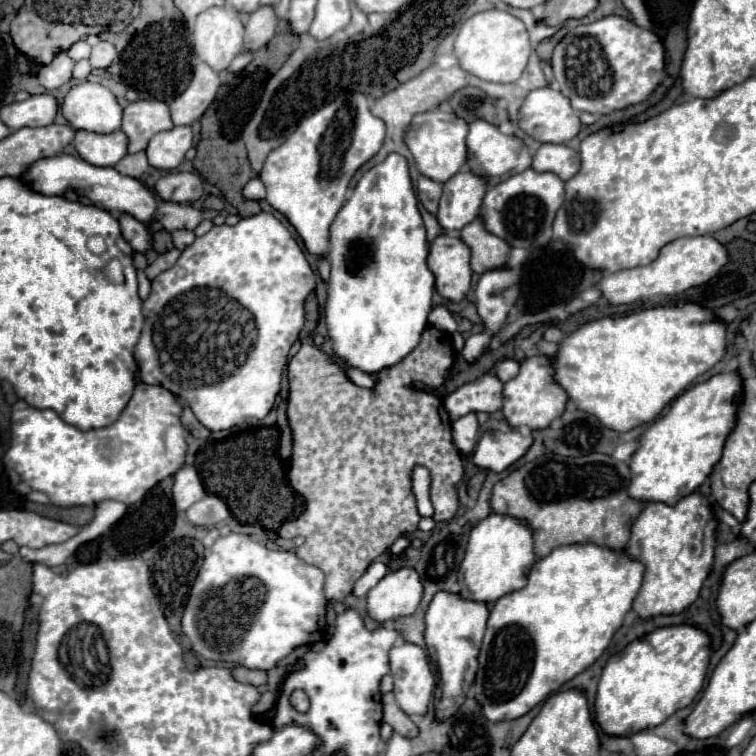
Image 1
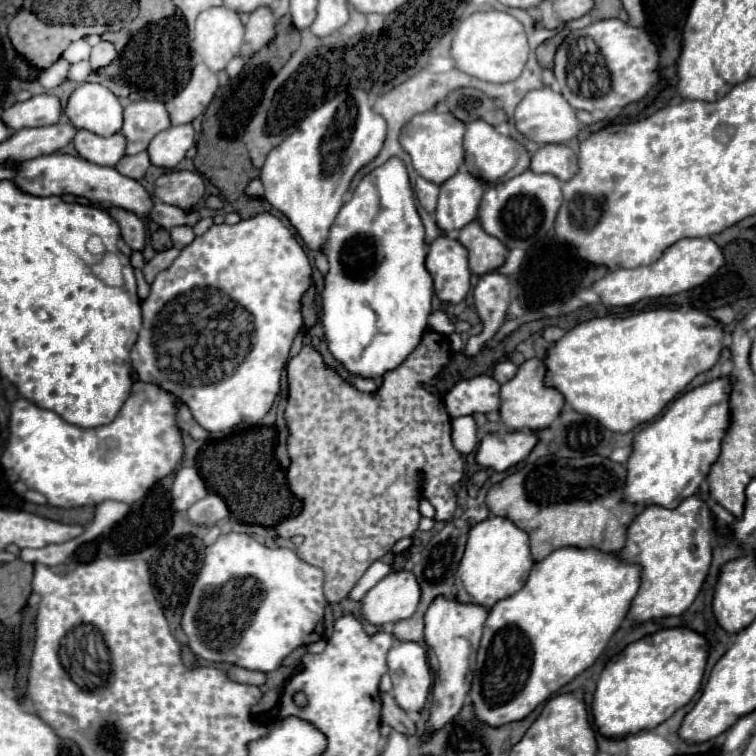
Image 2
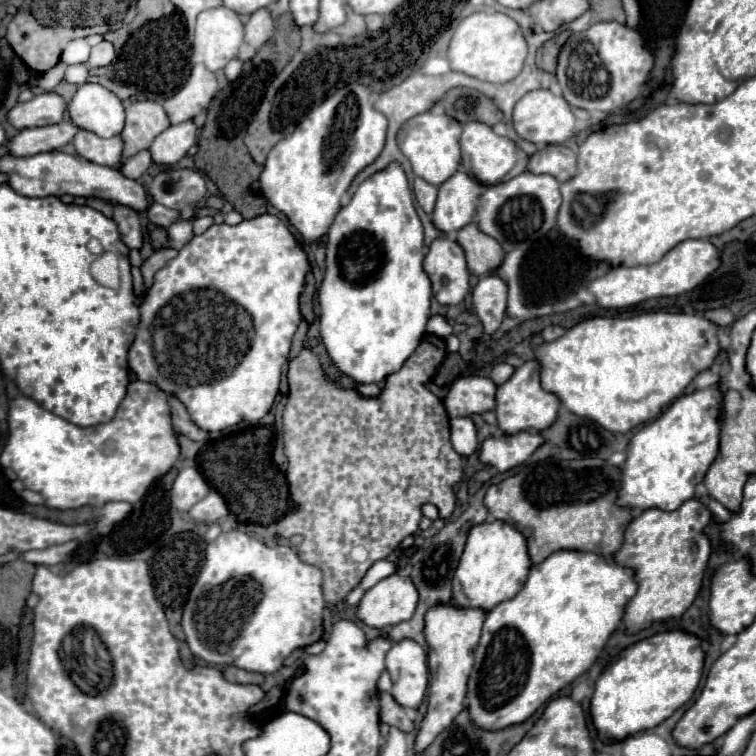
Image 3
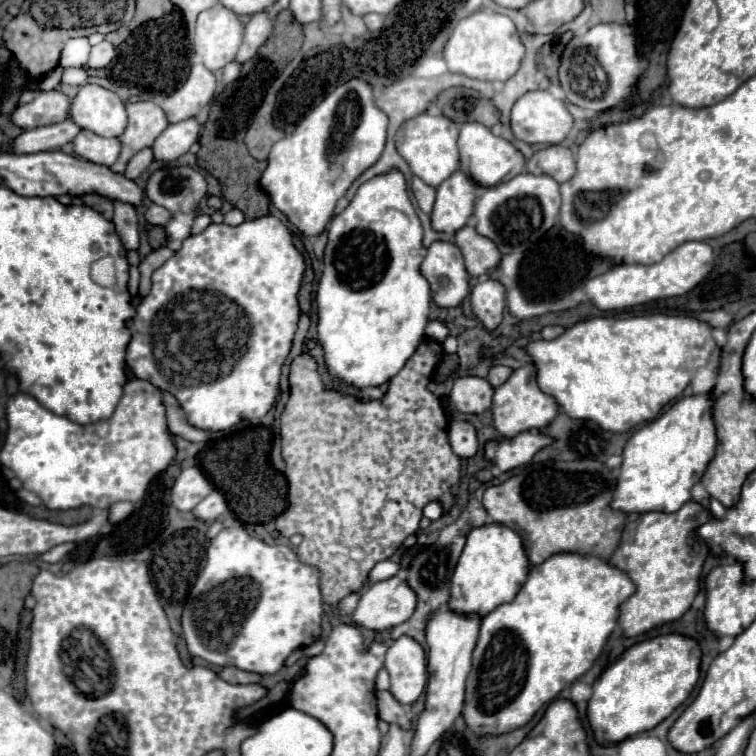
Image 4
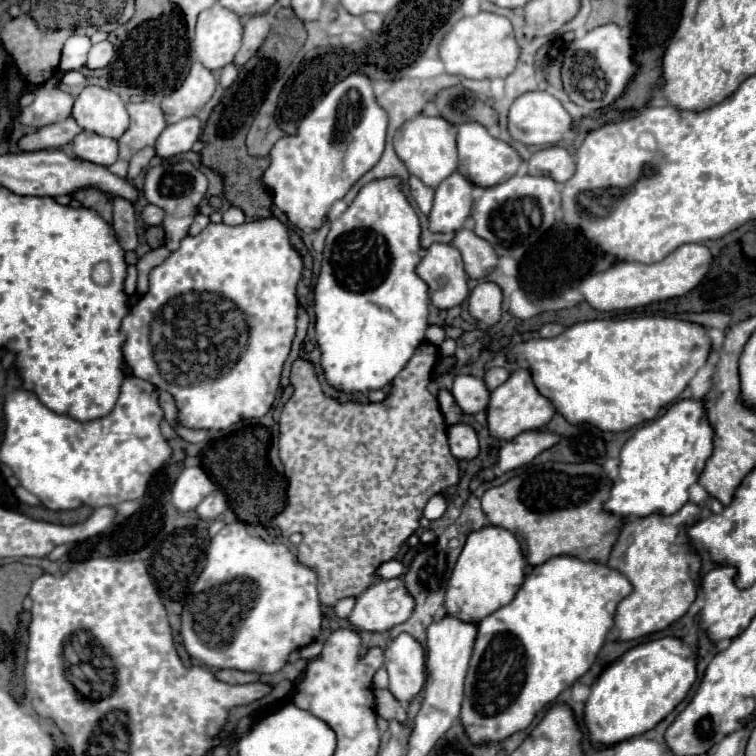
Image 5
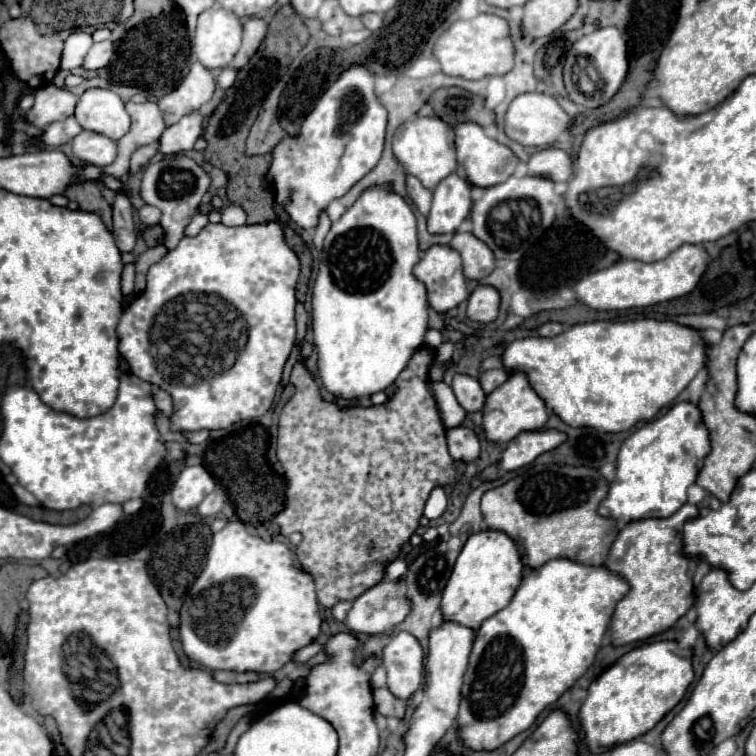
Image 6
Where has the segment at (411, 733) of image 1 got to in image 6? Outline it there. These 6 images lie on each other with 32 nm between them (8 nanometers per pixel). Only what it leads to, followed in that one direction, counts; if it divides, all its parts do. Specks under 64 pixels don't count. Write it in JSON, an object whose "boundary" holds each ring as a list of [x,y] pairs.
{"boundary":[[[374,688],[372,696],[374,696],[376,712],[384,716],[396,716],[396,718],[404,716],[404,700],[396,698],[388,688]]]}

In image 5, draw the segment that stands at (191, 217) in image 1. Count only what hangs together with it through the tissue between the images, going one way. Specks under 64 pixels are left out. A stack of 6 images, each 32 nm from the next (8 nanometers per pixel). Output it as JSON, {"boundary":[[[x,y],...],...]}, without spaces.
{"boundary":[[[146,206],[144,210],[142,210],[142,220],[144,220],[144,224],[148,224],[148,226],[156,226],[156,224],[162,224],[162,220],[164,220],[164,210],[160,210],[160,208],[156,208],[156,206]]]}

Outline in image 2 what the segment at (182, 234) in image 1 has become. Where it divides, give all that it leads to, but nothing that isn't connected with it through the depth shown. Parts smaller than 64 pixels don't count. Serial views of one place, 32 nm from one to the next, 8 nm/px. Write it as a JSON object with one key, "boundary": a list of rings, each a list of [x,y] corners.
{"boundary":[[[174,226],[170,230],[170,238],[172,238],[172,244],[174,248],[182,250],[184,246],[188,246],[192,240],[194,240],[194,232],[190,226]]]}

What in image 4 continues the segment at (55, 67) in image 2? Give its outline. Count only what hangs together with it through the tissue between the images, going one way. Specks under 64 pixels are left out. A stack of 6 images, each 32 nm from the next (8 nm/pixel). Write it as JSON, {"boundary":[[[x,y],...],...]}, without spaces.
{"boundary":[[[58,66],[56,70],[52,70],[48,76],[44,76],[44,80],[40,80],[40,88],[44,90],[54,90],[58,84],[60,84],[60,78],[62,78],[62,68]]]}

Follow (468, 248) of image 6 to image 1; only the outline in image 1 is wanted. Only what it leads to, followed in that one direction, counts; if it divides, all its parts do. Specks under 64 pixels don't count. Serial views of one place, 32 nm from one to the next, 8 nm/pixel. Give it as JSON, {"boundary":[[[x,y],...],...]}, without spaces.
{"boundary":[[[476,218],[472,224],[464,226],[460,230],[462,242],[470,248],[470,268],[476,274],[502,268],[508,262],[510,248],[500,240],[498,236],[492,236],[490,232],[484,232],[484,224],[480,224],[480,218]]]}

